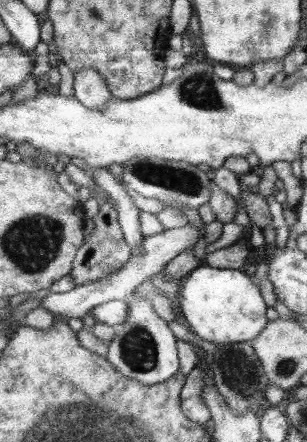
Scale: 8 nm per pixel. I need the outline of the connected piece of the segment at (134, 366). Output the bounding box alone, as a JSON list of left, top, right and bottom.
[105,298,178,385]

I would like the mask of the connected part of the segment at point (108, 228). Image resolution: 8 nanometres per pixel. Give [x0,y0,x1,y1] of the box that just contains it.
[71,200,131,286]

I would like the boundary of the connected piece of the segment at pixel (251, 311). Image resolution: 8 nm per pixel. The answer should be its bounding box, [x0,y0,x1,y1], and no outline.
[180,264,269,345]

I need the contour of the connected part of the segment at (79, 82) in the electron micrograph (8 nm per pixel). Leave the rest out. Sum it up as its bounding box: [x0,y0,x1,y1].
[74,67,112,109]

